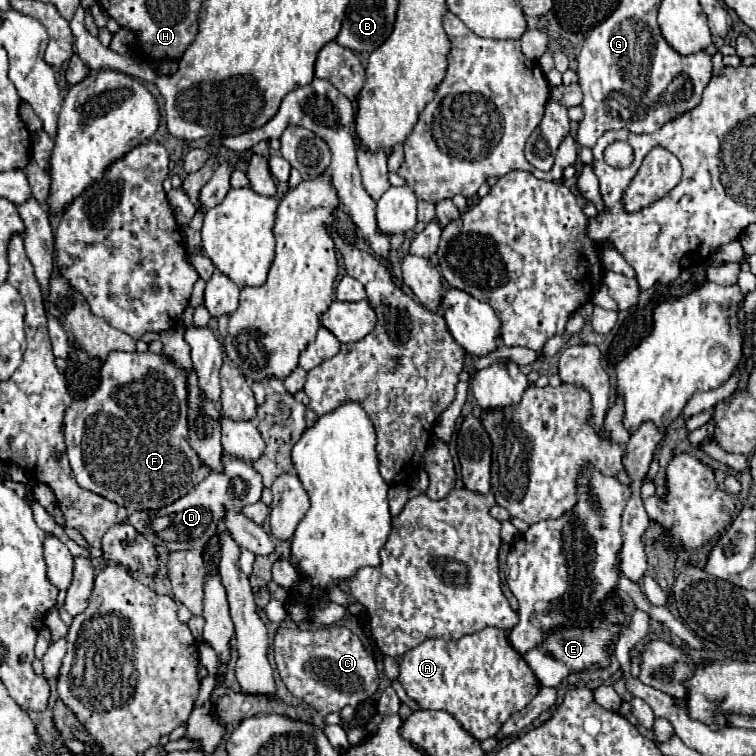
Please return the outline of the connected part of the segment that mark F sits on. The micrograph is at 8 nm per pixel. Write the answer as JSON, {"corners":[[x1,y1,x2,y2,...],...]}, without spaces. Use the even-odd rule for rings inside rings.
{"corners":[[184,327,168,329,162,333,164,355,124,353,112,351,102,367,102,381,94,395,74,401,66,409,64,437,70,467,82,489,98,493,132,511,162,509,182,495,186,495,198,483,198,471,202,467,196,451,188,443,186,423,186,377,190,373,190,351,184,343]]}

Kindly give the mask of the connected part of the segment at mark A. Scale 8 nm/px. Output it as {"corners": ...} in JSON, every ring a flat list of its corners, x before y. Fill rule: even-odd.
{"corners":[[486,627,458,641,444,641,434,637,426,639,402,657,398,681,402,683,406,695,420,703,420,709,444,709,452,713,462,723,462,727,478,739,494,737,506,723,506,719,512,713,524,709,540,689,540,683,524,661,524,657,508,643,506,633,496,627]]}

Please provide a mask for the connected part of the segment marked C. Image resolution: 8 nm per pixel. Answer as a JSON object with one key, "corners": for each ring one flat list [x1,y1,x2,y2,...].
{"corners":[[280,627,274,639,274,655,288,691,314,707,320,715,340,711,344,705,356,707,378,689,374,657,364,649,360,637,346,627,324,627,316,631]]}

